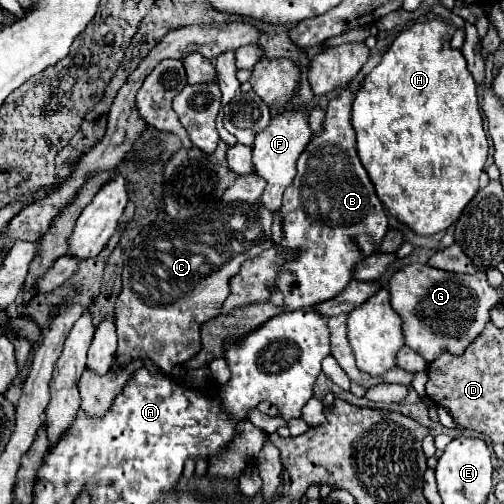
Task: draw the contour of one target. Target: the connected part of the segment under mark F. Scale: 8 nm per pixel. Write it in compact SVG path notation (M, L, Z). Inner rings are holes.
M284 110L276 114L272 122L260 134L256 134L256 140L252 146L254 148L252 160L254 160L256 172L268 182L262 194L262 204L272 212L276 212L282 206L282 194L292 184L296 176L296 160L300 152L306 148L306 144L310 142L310 138L312 138L312 130L308 124L308 114L300 110Z

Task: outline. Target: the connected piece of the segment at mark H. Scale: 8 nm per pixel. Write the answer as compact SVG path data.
M428 20L424 24L418 22L412 28L404 30L392 42L392 46L388 48L388 52L382 56L380 64L366 76L364 86L358 90L358 94L354 98L354 104L352 104L352 126L356 130L356 150L358 150L358 158L360 158L362 166L366 168L366 172L368 172L368 176L370 176L374 188L376 188L376 194L378 194L380 202L384 204L384 208L394 218L398 218L402 224L406 224L418 236L432 236L432 234L444 232L448 226L452 226L460 218L464 206L478 192L478 178L480 178L480 174L484 170L484 164L486 164L486 158L488 158L488 140L486 140L484 120L482 120L480 106L478 106L476 84L474 84L472 74L466 68L466 60L464 60L462 52L450 48L450 44L448 44L450 38L452 38L452 34L454 34L454 28L452 26L446 26L440 20Z

